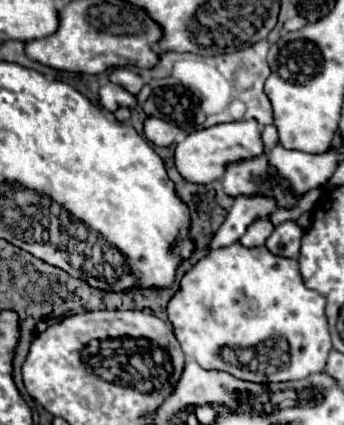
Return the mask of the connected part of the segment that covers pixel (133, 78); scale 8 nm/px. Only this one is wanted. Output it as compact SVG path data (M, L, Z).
M118 67L118 69L114 69L114 71L110 73L110 81L122 85L124 89L128 89L128 91L134 93L134 95L138 95L138 91L140 91L142 85L144 85L144 83L142 83L142 77L140 77L138 73L126 69L126 67Z

